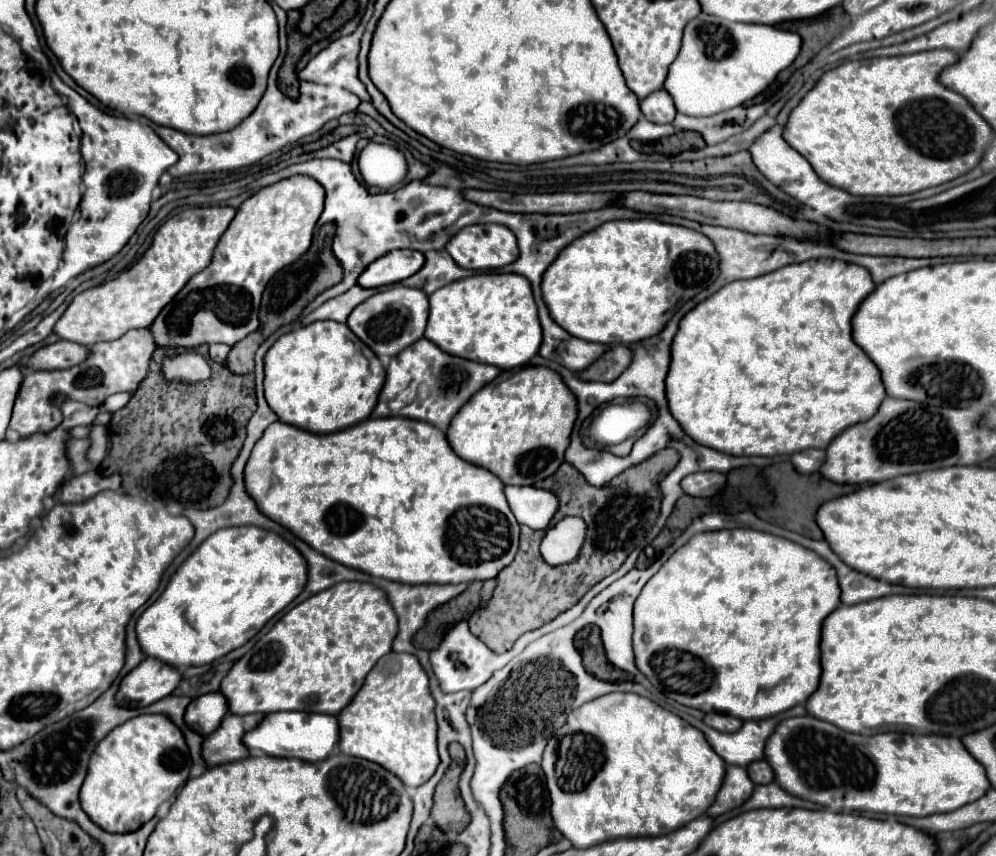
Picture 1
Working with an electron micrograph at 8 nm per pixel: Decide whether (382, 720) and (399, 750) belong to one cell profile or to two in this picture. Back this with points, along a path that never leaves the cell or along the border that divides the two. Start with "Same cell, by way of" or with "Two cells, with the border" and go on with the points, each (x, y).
Same cell, by way of (389, 737)

